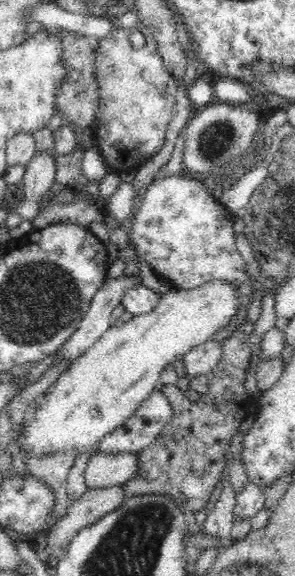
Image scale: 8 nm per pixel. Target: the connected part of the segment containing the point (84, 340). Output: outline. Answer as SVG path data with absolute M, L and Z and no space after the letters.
M140 275L137 277L120 277L110 279L105 285L95 293L87 314L80 322L76 333L66 341L66 345L56 351L55 356L59 364L64 359L75 360L80 358L114 323L112 320L112 310L121 303L125 291L132 287L142 285Z

